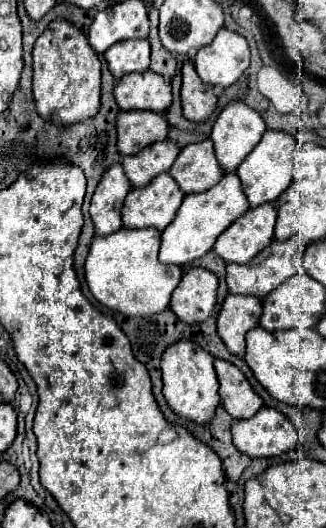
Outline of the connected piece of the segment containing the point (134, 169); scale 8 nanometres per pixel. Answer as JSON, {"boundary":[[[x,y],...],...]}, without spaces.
{"boundary":[[[160,141],[156,145],[150,145],[148,149],[142,149],[136,155],[128,155],[122,161],[124,173],[130,179],[134,189],[140,189],[148,185],[154,177],[170,171],[178,157],[180,149],[174,141]]]}

